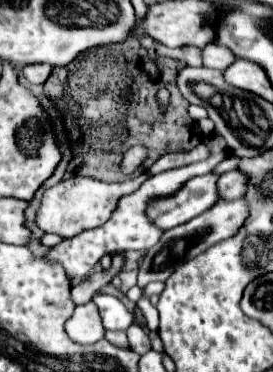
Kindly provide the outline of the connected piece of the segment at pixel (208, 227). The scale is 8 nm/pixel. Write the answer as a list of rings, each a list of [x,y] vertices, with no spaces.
[[[244,199],[218,201],[216,205],[212,205],[202,215],[190,219],[184,225],[178,225],[178,227],[166,231],[162,235],[162,241],[158,241],[158,245],[150,247],[146,251],[146,255],[142,257],[140,269],[138,269],[138,285],[144,287],[150,281],[166,281],[178,265],[182,265],[182,263],[194,259],[194,257],[198,257],[200,253],[204,253],[208,247],[216,245],[218,241],[232,237],[242,227],[242,223],[244,223],[246,217],[248,217],[248,207],[246,207]]]

